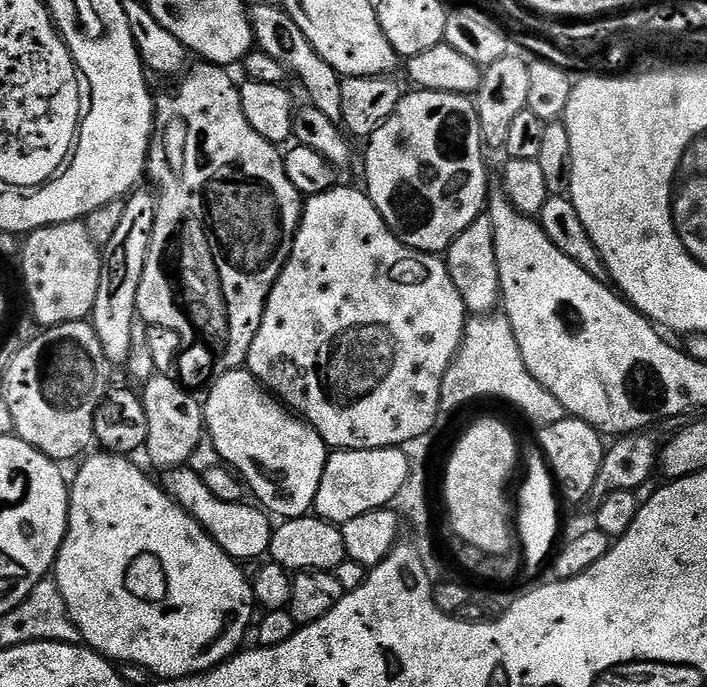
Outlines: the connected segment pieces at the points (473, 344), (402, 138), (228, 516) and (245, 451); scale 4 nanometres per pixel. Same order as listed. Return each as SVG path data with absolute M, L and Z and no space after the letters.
M472 314L465 319L460 348L442 382L440 411L447 414L479 396L497 396L500 400L509 400L514 407L521 408L536 426L553 424L563 420L566 415L562 402L558 402L558 398L554 398L554 394L543 388L534 374L530 374L530 370L526 370L526 362L522 362L522 350L518 350L514 330L502 314Z
M412 90L409 96L408 93L401 95L394 114L390 114L390 118L386 118L384 125L373 136L367 137L366 144L368 144L368 153L364 156L364 176L368 179L366 191L374 202L378 214L382 214L388 229L406 246L410 246L419 252L447 253L449 246L454 242L454 238L458 238L458 234L462 234L462 230L466 230L466 226L470 226L470 222L477 220L485 211L490 199L490 191L488 192L488 168L484 165L486 145L484 135L480 129L476 101L471 95L463 96L453 92L425 92L423 90Z
M181 466L169 468L163 473L162 487L172 499L178 501L182 510L195 518L205 530L218 542L220 549L233 560L245 562L244 560L256 560L269 555L272 547L272 533L274 531L273 521L269 513L263 507L251 508L248 502L231 504L222 502L222 498L214 498L210 490L206 490L206 482L199 471L195 472L192 466Z
M247 370L222 374L203 401L207 435L227 467L235 470L273 517L295 518L313 511L318 482L330 449L301 417L293 414Z

